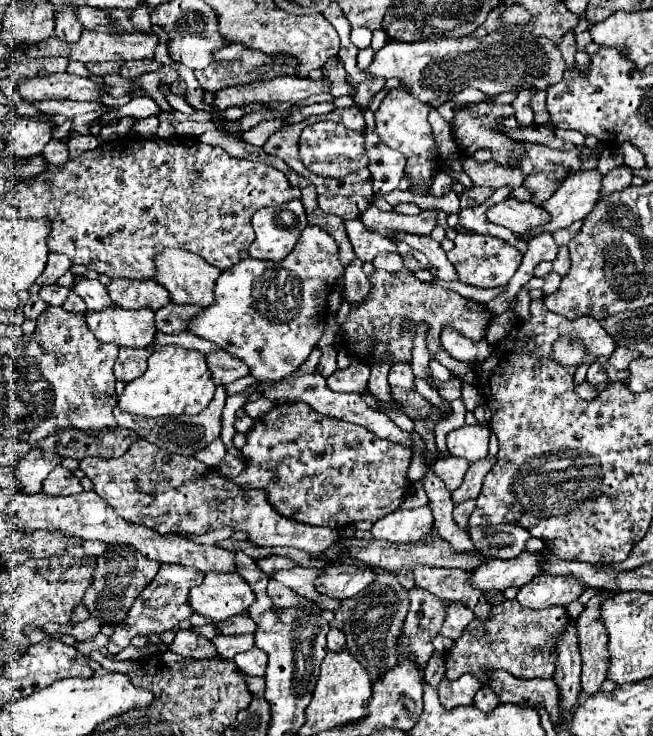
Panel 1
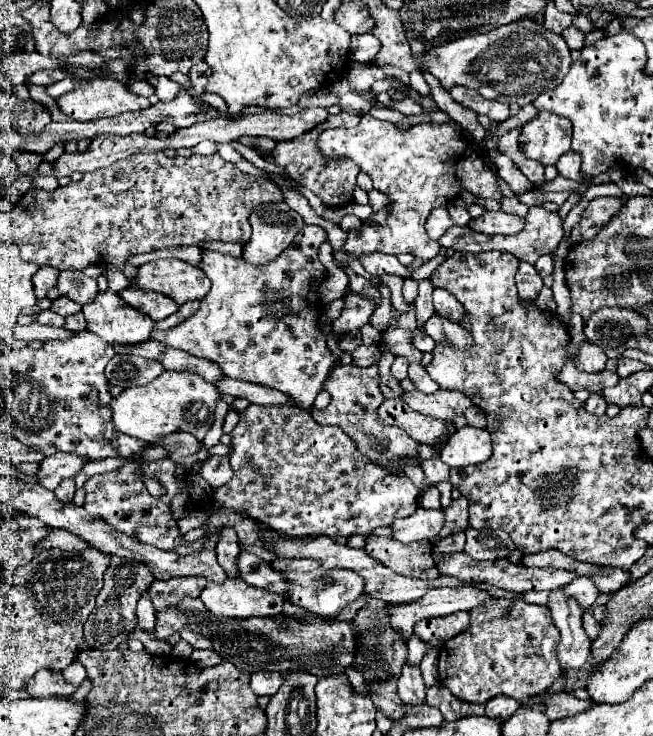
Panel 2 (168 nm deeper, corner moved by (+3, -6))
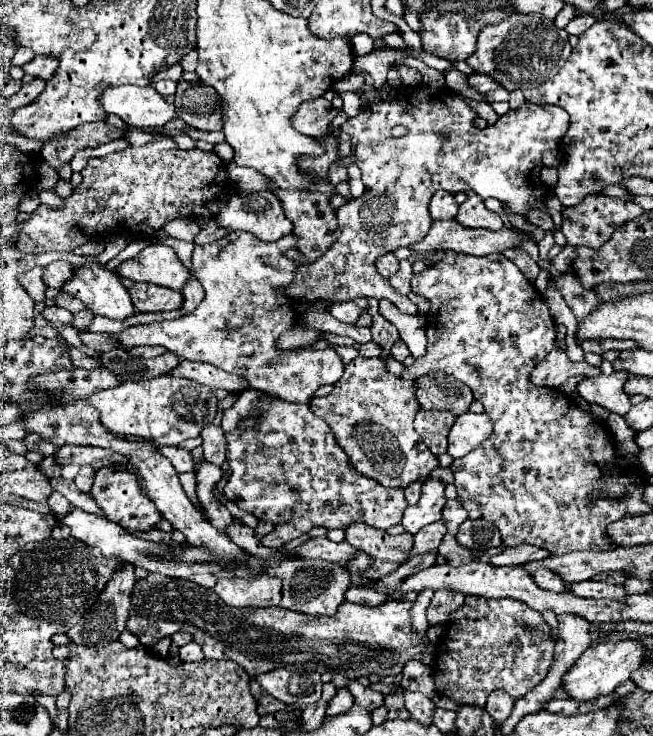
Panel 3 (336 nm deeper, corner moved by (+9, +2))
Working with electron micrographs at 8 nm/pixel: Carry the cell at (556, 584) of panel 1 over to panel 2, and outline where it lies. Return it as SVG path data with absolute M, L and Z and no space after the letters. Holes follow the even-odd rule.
M590 576L576 578L568 586L564 586L564 590L568 596L574 596L582 608L590 608L596 602L596 598L600 596L600 590Z

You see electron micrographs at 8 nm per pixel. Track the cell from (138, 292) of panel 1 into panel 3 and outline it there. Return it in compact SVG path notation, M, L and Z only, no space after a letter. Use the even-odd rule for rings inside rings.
M134 284L130 290L132 304L138 312L162 312L178 310L182 306L182 294L156 284Z

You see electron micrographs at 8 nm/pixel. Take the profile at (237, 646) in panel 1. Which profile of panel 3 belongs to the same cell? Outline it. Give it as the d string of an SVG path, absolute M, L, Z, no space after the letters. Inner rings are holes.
M190 642L180 648L180 660L182 662L200 662L204 658L202 648L196 642Z

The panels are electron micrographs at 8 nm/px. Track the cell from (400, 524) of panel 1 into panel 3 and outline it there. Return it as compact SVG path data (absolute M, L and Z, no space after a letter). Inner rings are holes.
M430 478L422 486L422 496L420 496L418 504L408 506L404 510L404 516L402 516L400 524L404 526L406 532L416 534L422 526L432 524L432 522L436 522L436 520L442 518L442 506L444 506L444 502L446 502L444 482L440 482L436 478Z

